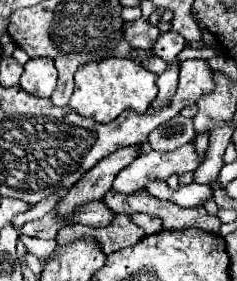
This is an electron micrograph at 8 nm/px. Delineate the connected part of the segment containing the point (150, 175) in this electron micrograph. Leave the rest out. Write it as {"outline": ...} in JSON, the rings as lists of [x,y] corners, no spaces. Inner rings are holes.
{"outline":[[[185,144],[173,152],[149,152],[137,156],[129,168],[123,168],[115,180],[113,190],[121,194],[131,194],[137,190],[145,190],[153,180],[167,180],[171,174],[193,172],[203,158],[197,156],[193,144]]]}

